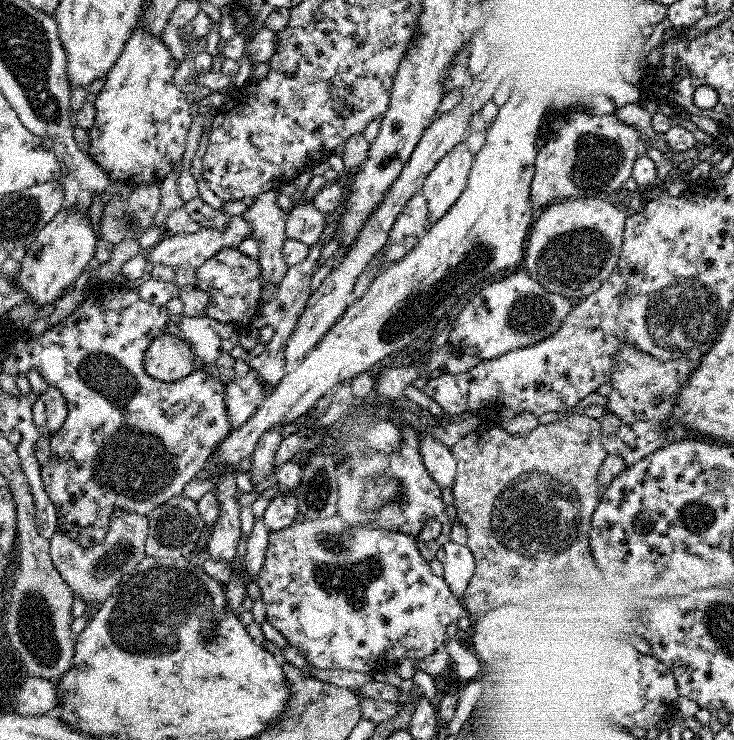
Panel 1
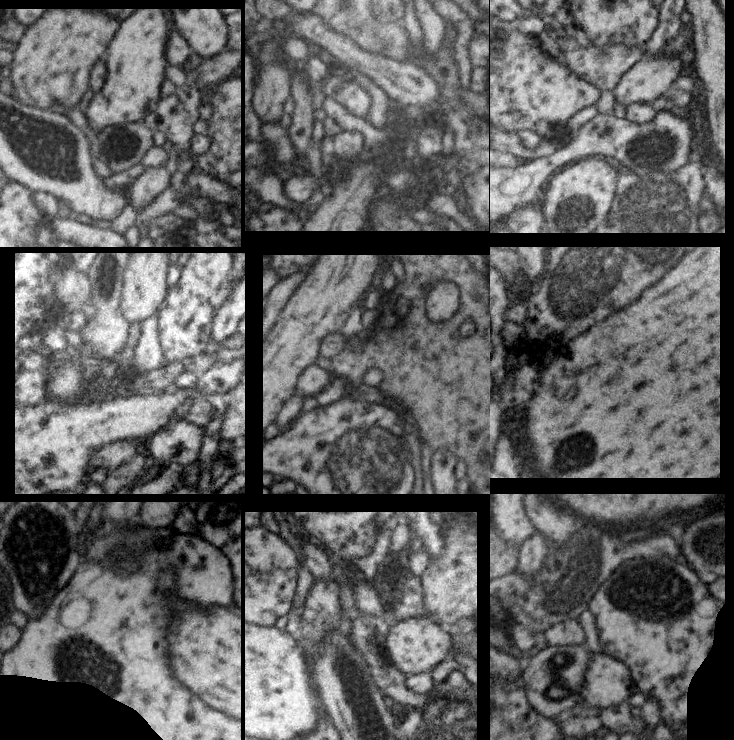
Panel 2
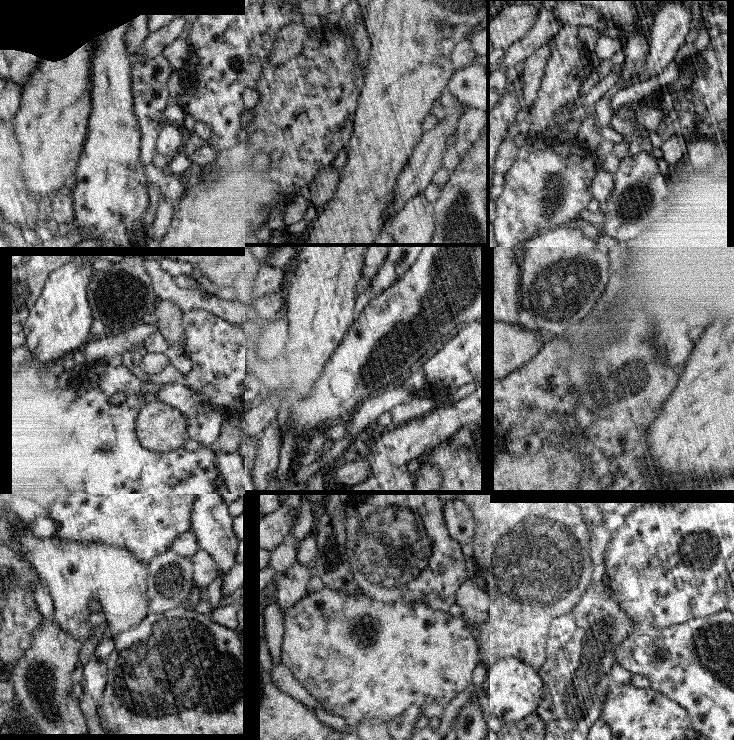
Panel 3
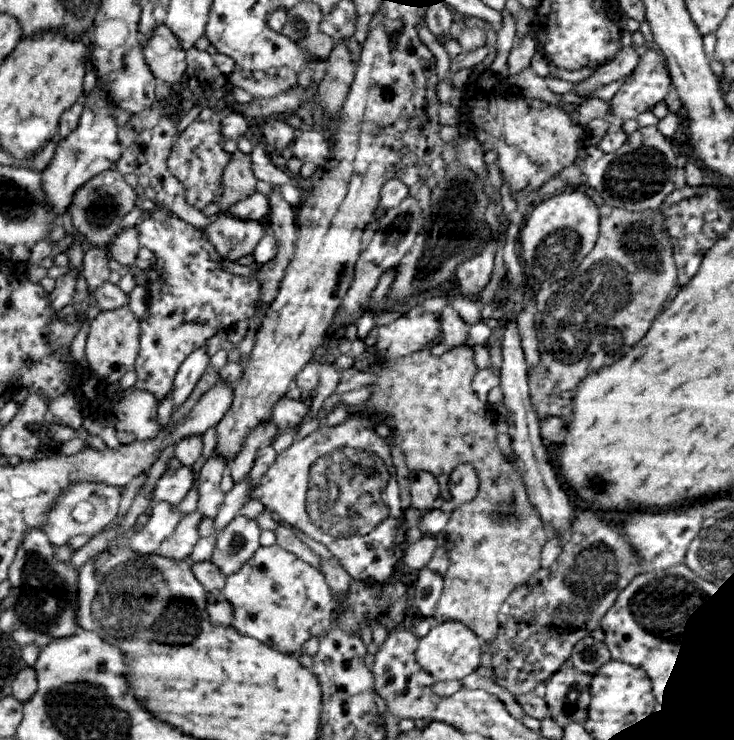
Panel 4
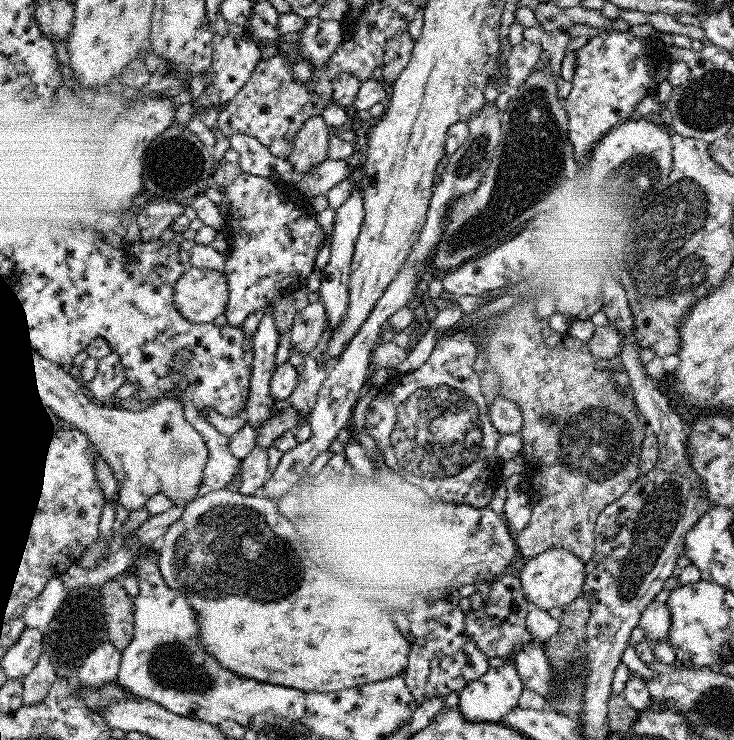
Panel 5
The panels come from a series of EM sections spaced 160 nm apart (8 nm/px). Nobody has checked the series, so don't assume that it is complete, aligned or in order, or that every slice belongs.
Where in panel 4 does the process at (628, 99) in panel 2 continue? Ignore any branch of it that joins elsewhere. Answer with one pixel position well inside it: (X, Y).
(649, 83)

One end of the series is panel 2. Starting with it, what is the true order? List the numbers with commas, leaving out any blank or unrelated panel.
2, 4, 5, 3, 1

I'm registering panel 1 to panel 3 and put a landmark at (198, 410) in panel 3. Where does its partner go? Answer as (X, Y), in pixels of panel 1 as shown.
(200, 338)

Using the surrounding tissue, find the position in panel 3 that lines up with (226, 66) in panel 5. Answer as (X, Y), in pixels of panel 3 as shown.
(157, 200)

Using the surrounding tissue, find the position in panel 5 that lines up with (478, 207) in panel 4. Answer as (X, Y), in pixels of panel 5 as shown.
(551, 139)

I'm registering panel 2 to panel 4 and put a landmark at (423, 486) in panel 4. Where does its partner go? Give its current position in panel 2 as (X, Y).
(443, 463)

